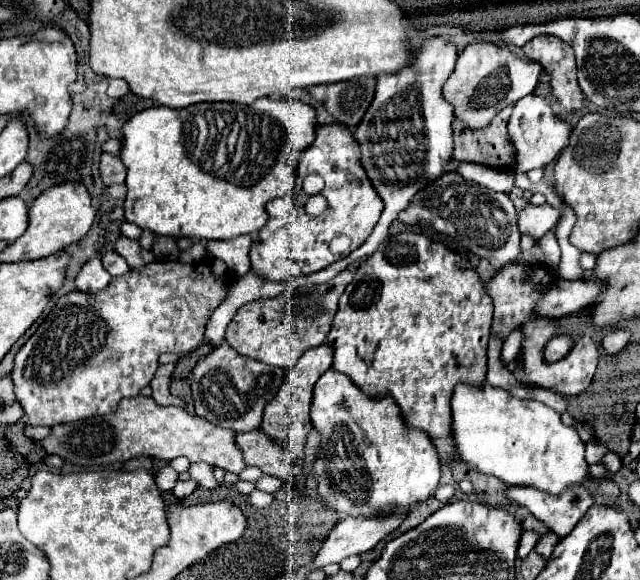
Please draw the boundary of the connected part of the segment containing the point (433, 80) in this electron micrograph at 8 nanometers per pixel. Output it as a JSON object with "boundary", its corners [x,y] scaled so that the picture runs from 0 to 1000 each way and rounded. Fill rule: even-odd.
{"boundary":[[[680,64],[652,81],[648,95],[652,105],[642,116],[633,116],[617,129],[595,126],[589,133],[586,167],[570,195],[570,205],[564,205],[564,212],[552,226],[552,240],[564,253],[567,291],[583,326],[602,350],[602,360],[583,402],[564,422],[564,429],[552,433],[545,443],[534,445],[502,467],[461,481],[458,495],[513,486],[541,466],[545,455],[577,443],[583,433],[589,433],[592,419],[602,416],[611,381],[617,381],[617,374],[633,357],[639,357],[639,347],[645,347],[645,340],[658,326],[664,326],[670,312],[683,312],[683,305],[705,298],[698,284],[708,278],[708,184],[692,171],[689,150],[708,126],[714,84],[689,64]]]}

